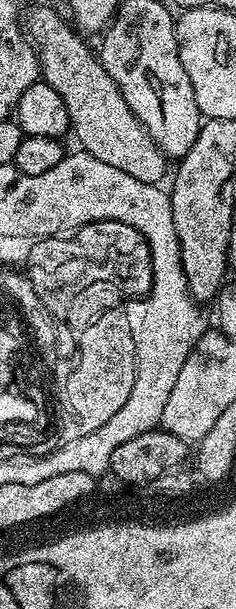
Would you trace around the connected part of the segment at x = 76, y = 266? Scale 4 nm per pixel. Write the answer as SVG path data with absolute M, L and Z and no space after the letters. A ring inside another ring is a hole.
M102 220L86 224L84 228L77 228L70 234L36 240L25 261L25 276L28 281L51 280L53 297L61 298L61 294L67 294L69 288L73 290L73 284L81 286L85 280L89 282L91 278L111 276L113 262L123 263L123 278L127 278L127 286L131 290L137 290L137 297L146 296L154 282L150 247L147 239L135 232L133 226L125 226L125 222Z

